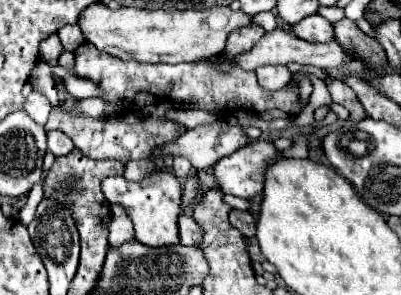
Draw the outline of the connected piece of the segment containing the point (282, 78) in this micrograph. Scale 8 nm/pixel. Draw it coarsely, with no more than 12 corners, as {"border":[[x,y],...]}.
{"border":[[263,65],[259,85],[279,91],[291,81],[285,65]]}

